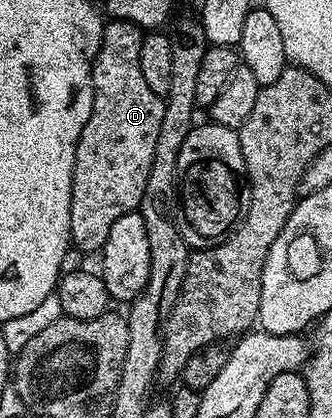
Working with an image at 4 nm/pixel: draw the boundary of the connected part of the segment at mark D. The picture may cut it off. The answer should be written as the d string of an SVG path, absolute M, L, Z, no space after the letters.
M111 20L103 27L101 44L91 69L93 88L93 112L81 128L81 136L75 145L75 167L71 185L71 245L77 251L102 251L109 240L109 228L121 220L121 216L138 211L141 196L145 192L145 180L149 180L149 168L153 164L153 148L157 148L157 136L161 133L161 116L165 116L164 99L141 76L141 44L145 34L140 27L126 20Z

